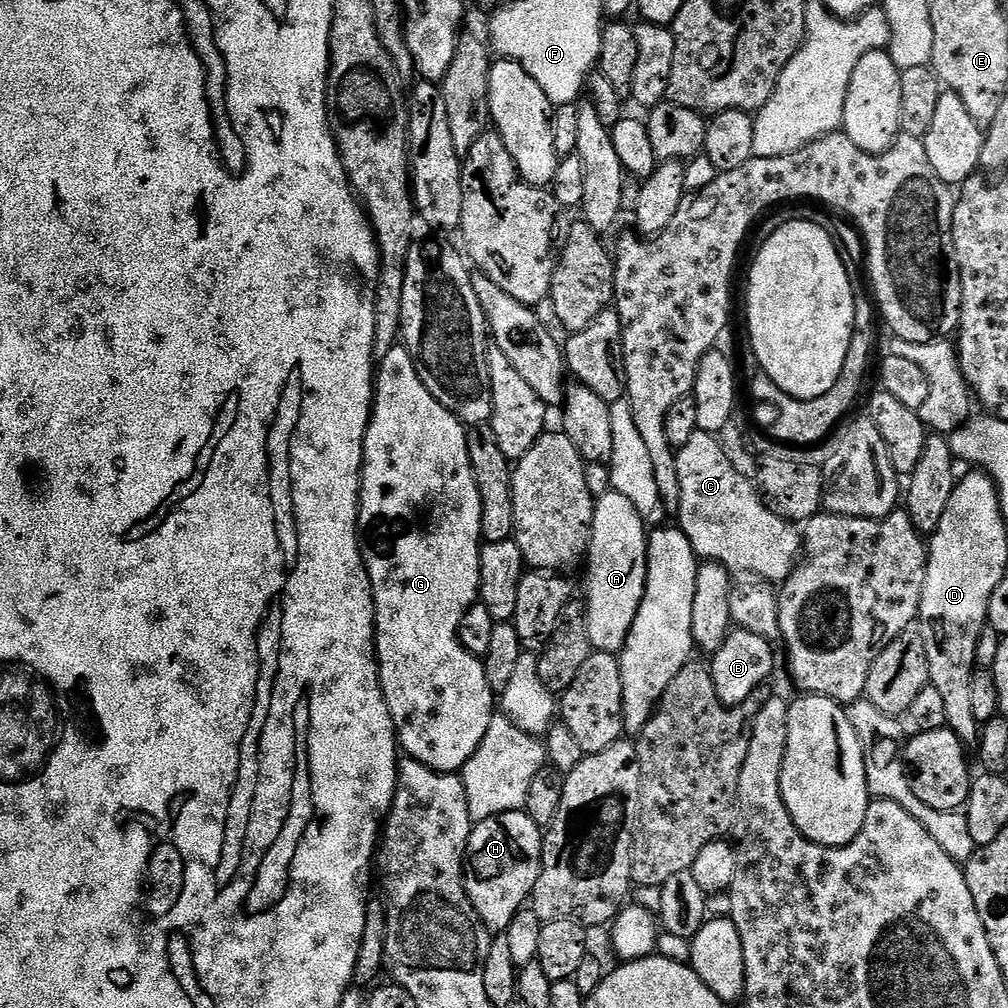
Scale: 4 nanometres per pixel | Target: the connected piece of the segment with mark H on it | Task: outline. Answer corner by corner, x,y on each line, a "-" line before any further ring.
524,810
479,821
473,827
464,857
464,885
478,918
489,932
507,933
514,914
529,903
538,882
543,845
541,825
535,824

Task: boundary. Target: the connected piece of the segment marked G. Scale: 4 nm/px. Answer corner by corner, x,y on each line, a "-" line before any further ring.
393,346
387,354
379,357
378,367
374,372
374,403
372,419
368,422
364,439
364,470
360,474
360,550
364,554
364,565
372,583
374,606
376,607
376,662
380,666
380,685
386,706
390,710
390,718
396,727
396,739
399,747
404,748
411,759
436,772
459,773
464,764
478,750
482,738
486,738
486,730
490,730
490,722
494,715
494,694
490,690
490,682
486,682
486,670
483,659
470,654
460,641
460,623
473,604
477,603
480,594
480,550
482,541
482,502
478,494
478,486
474,482
474,470
470,466
468,453
468,434
465,425
458,417
450,414
426,386
422,386
422,378
418,378
418,370
414,370
414,362
407,348

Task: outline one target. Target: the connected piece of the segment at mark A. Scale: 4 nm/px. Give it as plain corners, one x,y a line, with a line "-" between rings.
608,490
604,497
595,501
592,509
592,538
588,542
588,637
593,649
597,652
619,653
624,647
626,638
630,634
630,626
634,626
634,618
638,614
638,606
646,590
648,577
648,538
649,533
644,532
646,522
634,510
633,504
622,498
622,494

